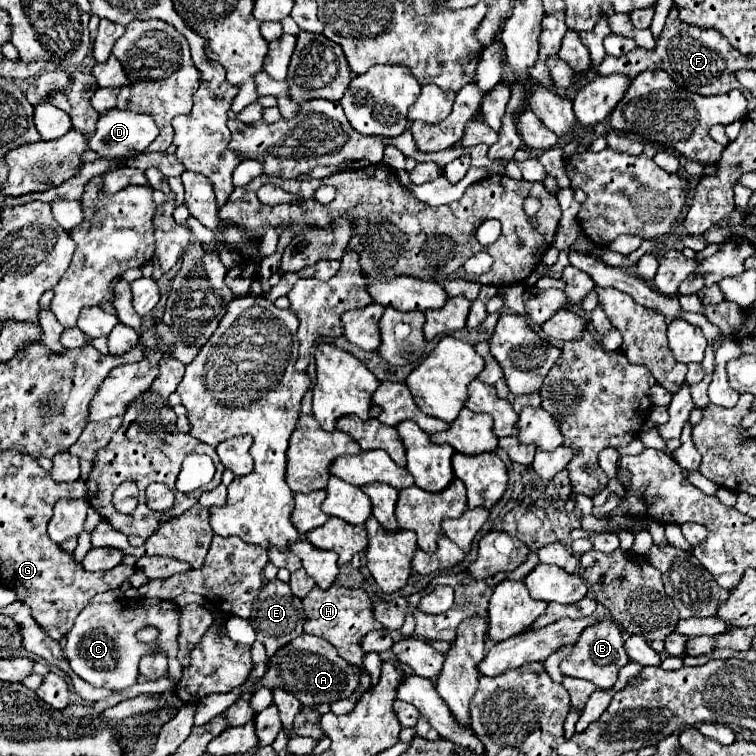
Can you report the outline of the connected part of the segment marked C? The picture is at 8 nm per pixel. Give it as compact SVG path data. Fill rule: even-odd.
M137 597L137 601L121 599L107 605L87 605L79 613L79 619L75 619L73 629L67 633L65 637L67 643L63 653L73 673L77 673L83 681L95 687L111 689L111 691L121 691L137 683L137 669L139 669L141 657L149 653L163 653L169 661L169 679L173 685L177 685L183 673L183 667L177 659L179 633L181 633L179 607L173 601L143 599L143 597ZM147 625L153 625L159 629L159 639L155 647L139 643L135 637L137 629Z

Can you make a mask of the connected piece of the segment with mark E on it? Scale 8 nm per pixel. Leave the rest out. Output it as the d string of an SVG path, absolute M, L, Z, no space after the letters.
M273 579L267 581L267 585L259 591L251 617L249 617L255 633L257 633L257 641L261 641L267 649L267 655L275 653L283 643L289 643L291 639L295 639L297 635L303 633L303 623L305 623L305 615L301 609L301 599L295 599L295 595L291 593L289 585Z

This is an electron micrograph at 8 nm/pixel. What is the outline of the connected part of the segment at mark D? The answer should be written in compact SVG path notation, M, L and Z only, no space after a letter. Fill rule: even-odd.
M111 109L101 115L89 139L89 149L101 157L133 157L157 137L159 129L145 113Z

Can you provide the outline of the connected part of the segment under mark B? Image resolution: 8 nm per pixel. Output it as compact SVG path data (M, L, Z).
M605 615L605 617L599 619L599 623L587 627L587 629L579 635L579 639L577 639L573 651L561 661L559 669L561 669L561 673L567 675L567 677L587 679L587 681L591 681L593 685L597 685L597 687L601 687L601 689L611 689L611 685L617 681L617 671L619 671L619 667L625 665L625 663L629 663L629 659L627 659L627 653L625 653L625 649L623 649L623 633L621 633L621 629Z

